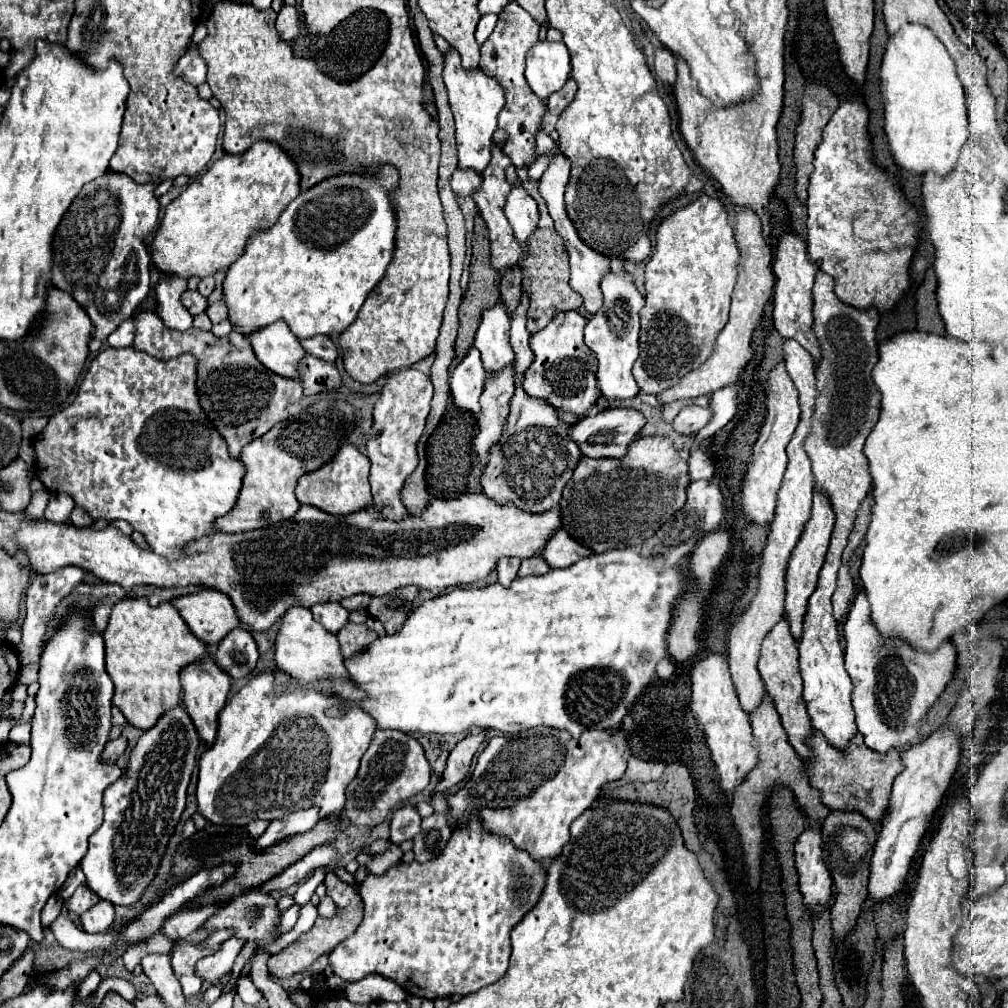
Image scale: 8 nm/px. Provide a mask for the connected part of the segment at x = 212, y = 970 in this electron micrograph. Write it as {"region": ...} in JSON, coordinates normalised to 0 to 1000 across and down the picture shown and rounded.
{"region":[[[228,931],[224,933],[218,942],[206,950],[200,950],[194,958],[196,966],[202,970],[202,974],[206,976],[212,976],[216,974],[218,970],[224,970],[228,968],[230,964],[230,958],[232,958],[232,952],[236,948],[236,944],[240,942],[243,934],[240,931]]]}

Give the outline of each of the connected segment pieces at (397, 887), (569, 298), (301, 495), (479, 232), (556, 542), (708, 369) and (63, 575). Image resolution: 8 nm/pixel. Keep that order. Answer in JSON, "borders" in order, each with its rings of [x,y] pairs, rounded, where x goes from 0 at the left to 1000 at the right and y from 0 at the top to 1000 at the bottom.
{"borders":[[[[464,810],[464,815],[452,819],[444,837],[431,853],[395,855],[379,869],[365,867],[357,875],[361,913],[353,927],[347,927],[329,942],[327,956],[331,966],[343,974],[377,966],[401,978],[405,986],[425,992],[474,984],[502,966],[506,923],[534,897],[540,879],[542,863],[538,855],[526,851],[522,843],[514,843],[506,831],[486,827],[474,810]]],[[[532,226],[524,236],[522,256],[516,262],[518,266],[518,288],[526,294],[526,304],[522,308],[522,325],[526,331],[538,327],[552,312],[573,308],[577,304],[575,292],[571,292],[563,278],[565,278],[565,264],[563,264],[563,250],[560,248],[558,236],[548,226]]],[[[343,438],[341,442],[337,442],[337,450],[333,450],[333,454],[327,460],[298,474],[294,482],[294,494],[298,496],[298,500],[312,502],[323,510],[345,512],[369,500],[365,468],[367,468],[367,456],[361,450],[357,450],[355,444],[351,444],[347,438]]],[[[472,214],[470,218],[470,234],[468,234],[468,260],[466,260],[466,280],[464,280],[464,288],[458,296],[458,302],[454,306],[454,315],[456,315],[456,325],[454,325],[454,335],[452,335],[452,353],[450,359],[446,361],[446,367],[450,367],[456,359],[456,355],[460,355],[460,351],[464,351],[468,339],[470,339],[470,331],[474,327],[474,321],[478,317],[480,308],[488,306],[494,298],[496,298],[496,272],[492,268],[488,268],[486,264],[486,244],[484,244],[484,228],[480,224],[480,218],[476,214]]],[[[554,526],[550,534],[544,538],[542,546],[538,548],[538,554],[546,560],[546,563],[562,563],[585,550],[587,546],[571,538],[562,526]]],[[[738,206],[730,212],[730,240],[734,246],[734,260],[732,260],[732,280],[730,280],[728,290],[726,290],[724,317],[718,323],[718,327],[712,331],[706,353],[694,365],[683,369],[677,375],[677,379],[661,385],[659,389],[655,389],[651,393],[657,401],[665,401],[665,399],[671,399],[677,395],[700,393],[700,391],[706,391],[708,387],[718,385],[718,383],[732,381],[736,365],[746,357],[746,351],[748,351],[746,343],[744,343],[746,331],[756,317],[758,304],[760,304],[762,296],[766,294],[766,286],[768,286],[768,272],[766,272],[766,258],[768,256],[766,256],[764,244],[758,240],[754,216],[742,206]]],[[[65,562],[65,563],[60,563],[56,567],[36,569],[36,571],[30,573],[30,579],[28,579],[28,583],[24,587],[24,595],[26,595],[26,615],[24,615],[24,621],[22,621],[22,635],[16,641],[16,647],[18,647],[18,653],[20,653],[22,659],[38,659],[40,649],[42,649],[42,631],[44,631],[48,613],[52,611],[52,607],[60,599],[60,595],[65,593],[71,587],[71,583],[75,583],[81,577],[83,569],[85,567],[81,563]]]]}

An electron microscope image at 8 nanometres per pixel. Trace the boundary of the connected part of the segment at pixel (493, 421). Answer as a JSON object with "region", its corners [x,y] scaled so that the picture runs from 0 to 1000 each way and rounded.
{"region":[[[506,363],[504,367],[500,367],[500,371],[492,371],[492,375],[482,375],[482,385],[476,395],[476,429],[470,437],[470,444],[478,459],[478,468],[484,460],[486,444],[494,438],[504,419],[506,395],[510,393],[510,373],[510,363]]]}

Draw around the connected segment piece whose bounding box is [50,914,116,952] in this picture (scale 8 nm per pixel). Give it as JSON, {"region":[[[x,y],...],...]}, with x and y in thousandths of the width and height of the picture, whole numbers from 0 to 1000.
{"region":[[[60,907],[58,913],[52,915],[50,923],[54,925],[56,933],[67,942],[81,942],[81,944],[95,942],[95,944],[101,944],[103,940],[109,942],[109,940],[115,938],[115,925],[111,925],[111,927],[109,925],[87,927],[83,923],[77,923],[73,919],[73,915],[63,907]]]}

